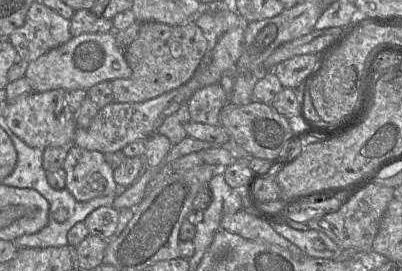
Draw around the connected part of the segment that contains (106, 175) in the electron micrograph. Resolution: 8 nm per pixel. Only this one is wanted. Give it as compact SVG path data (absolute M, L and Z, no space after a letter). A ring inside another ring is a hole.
M72 145L63 168L67 174L66 188L79 202L110 195L117 188L114 169L102 152Z

